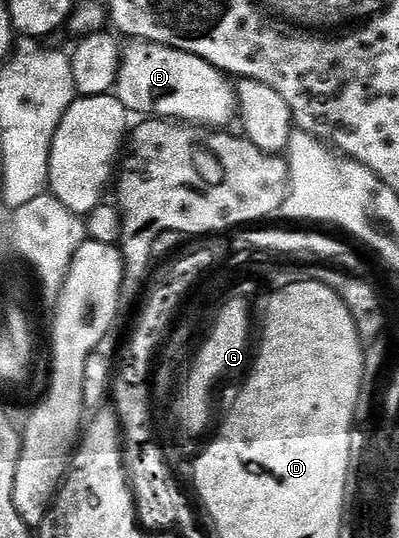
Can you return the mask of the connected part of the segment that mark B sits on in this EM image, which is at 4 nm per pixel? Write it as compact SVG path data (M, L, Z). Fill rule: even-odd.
M130 40L122 46L114 90L131 115L142 114L138 116L197 124L203 128L226 128L238 114L236 86L227 75L200 56L155 42Z

